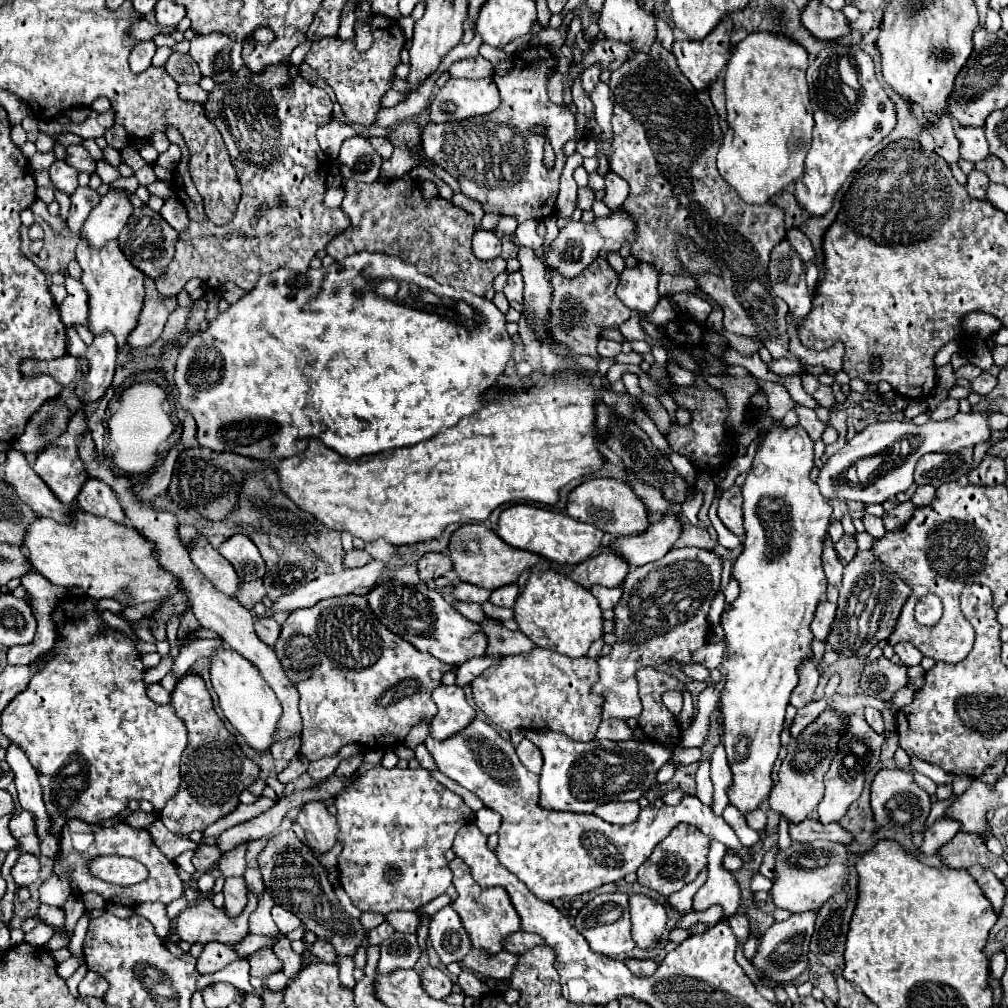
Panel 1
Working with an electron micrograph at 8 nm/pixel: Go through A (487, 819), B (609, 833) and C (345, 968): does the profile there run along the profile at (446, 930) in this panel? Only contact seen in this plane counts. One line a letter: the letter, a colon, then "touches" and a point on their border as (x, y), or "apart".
A: apart
B: apart
C: apart

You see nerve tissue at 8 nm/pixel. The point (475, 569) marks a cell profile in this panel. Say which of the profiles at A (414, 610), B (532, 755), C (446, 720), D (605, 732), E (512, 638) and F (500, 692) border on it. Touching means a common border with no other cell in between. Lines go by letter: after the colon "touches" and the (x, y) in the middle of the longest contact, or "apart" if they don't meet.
A: apart
B: apart
C: apart
D: apart
E: apart
F: apart

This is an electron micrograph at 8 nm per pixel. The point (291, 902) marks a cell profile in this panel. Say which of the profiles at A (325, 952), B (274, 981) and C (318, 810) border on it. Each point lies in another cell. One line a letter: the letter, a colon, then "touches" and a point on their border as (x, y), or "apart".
A: touches (331, 945)
B: apart
C: touches (311, 850)

